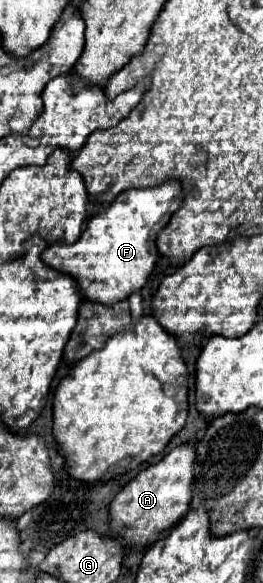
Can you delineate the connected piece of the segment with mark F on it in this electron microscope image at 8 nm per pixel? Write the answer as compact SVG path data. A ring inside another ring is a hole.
M176 177L148 189L126 189L86 223L76 243L56 241L44 249L42 259L60 273L72 273L84 299L112 305L144 287L160 257L154 243L156 235L166 227L172 213L180 209L182 201L184 189Z

